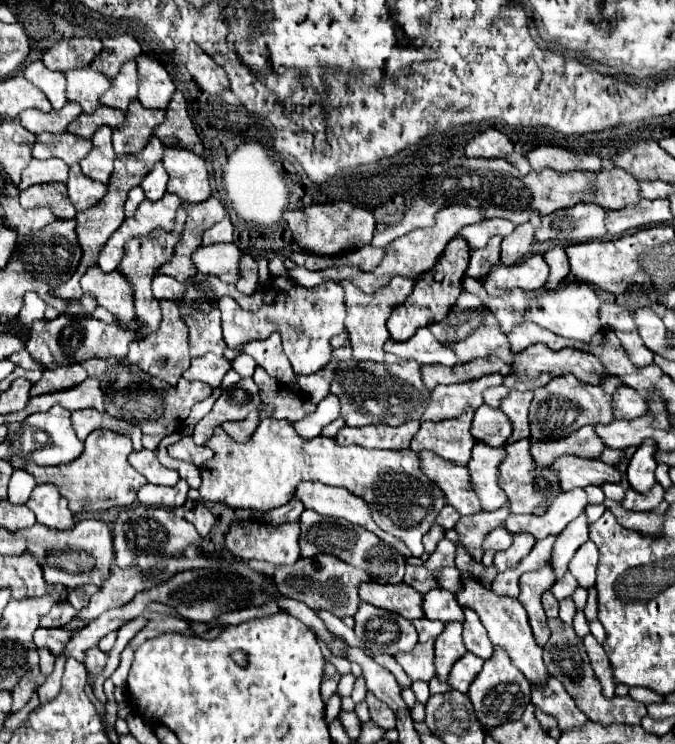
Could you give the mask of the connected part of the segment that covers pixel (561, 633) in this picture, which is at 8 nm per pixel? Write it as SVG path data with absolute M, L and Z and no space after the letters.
M549 619L549 627L551 627L551 639L549 643L543 647L543 659L547 665L547 671L557 677L563 685L565 691L575 699L577 707L591 719L603 725L611 725L611 723L625 723L625 725L639 725L641 719L647 715L647 709L643 703L633 701L629 695L627 697L615 697L615 699L605 699L601 695L601 685L589 665L589 657L585 653L583 641L575 635L571 625L565 625L561 619Z

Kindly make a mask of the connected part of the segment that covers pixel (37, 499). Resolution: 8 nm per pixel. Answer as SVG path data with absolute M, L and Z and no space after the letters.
M51 483L37 485L32 491L27 507L35 513L37 523L51 529L71 529L75 525L65 497Z

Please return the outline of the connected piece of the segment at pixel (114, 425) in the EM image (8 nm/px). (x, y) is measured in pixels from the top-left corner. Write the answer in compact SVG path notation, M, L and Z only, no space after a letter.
M83 409L83 411L75 411L71 415L73 419L73 427L75 427L75 433L81 441L87 439L87 435L95 429L111 429L115 433L123 433L123 435L129 435L131 441L133 441L133 447L137 451L143 449L141 445L141 429L135 429L131 427L129 423L121 421L121 419L115 419L111 417L109 413L101 413L101 411L95 411L95 409Z

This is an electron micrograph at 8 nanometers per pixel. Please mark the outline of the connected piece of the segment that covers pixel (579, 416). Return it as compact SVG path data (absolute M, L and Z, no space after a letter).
M573 375L555 377L545 387L533 391L535 397L529 407L529 423L531 423L531 437L565 437L577 431L583 425L597 425L613 421L613 407L611 397L601 391L597 385L585 385L577 381Z

